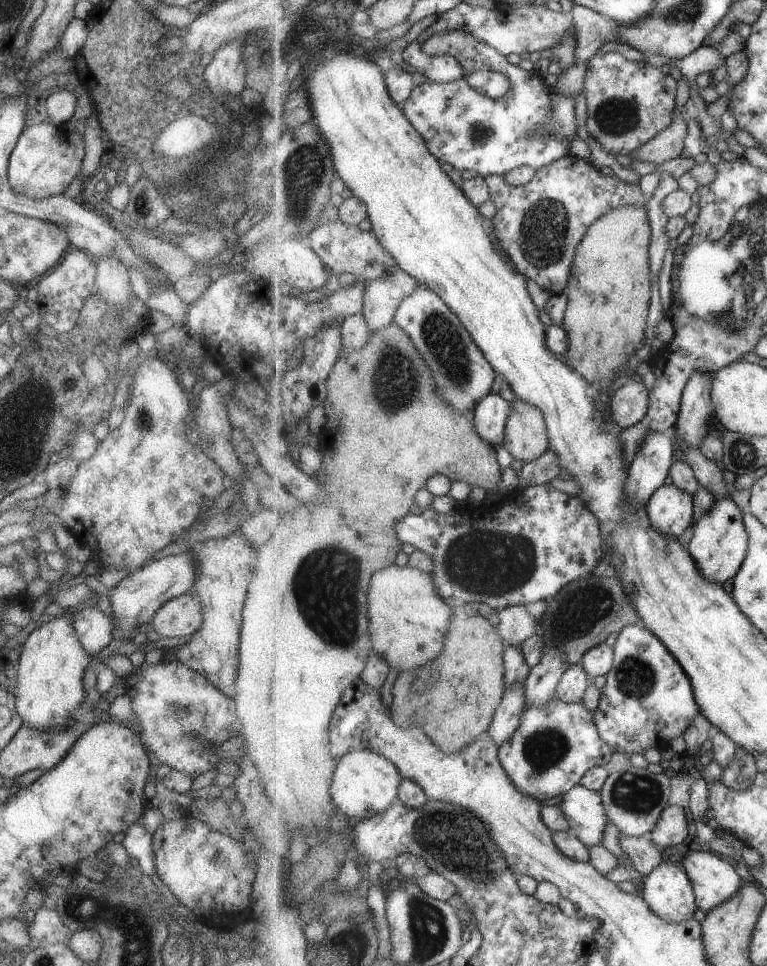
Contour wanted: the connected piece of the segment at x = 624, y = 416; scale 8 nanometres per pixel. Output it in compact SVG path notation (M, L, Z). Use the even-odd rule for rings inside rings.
M631 377L626 384L613 392L611 398L612 414L615 416L613 420L621 430L639 424L649 412L649 387Z

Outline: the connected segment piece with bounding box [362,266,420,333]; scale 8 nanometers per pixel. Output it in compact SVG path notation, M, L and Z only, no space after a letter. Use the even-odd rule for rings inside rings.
M397 266L387 279L367 281L365 286L362 313L372 333L376 333L394 323L402 302L418 289L420 280Z

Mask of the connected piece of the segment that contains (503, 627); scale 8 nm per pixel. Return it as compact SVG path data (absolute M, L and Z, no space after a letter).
M513 605L498 611L499 630L504 640L510 645L523 646L538 632L536 620L525 605Z

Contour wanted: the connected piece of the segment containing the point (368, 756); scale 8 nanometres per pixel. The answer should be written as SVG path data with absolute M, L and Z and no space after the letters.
M363 749L351 751L342 756L334 772L330 793L334 804L342 814L353 822L367 820L385 813L391 805L399 801L399 789L402 786L402 774L390 758L381 753Z

